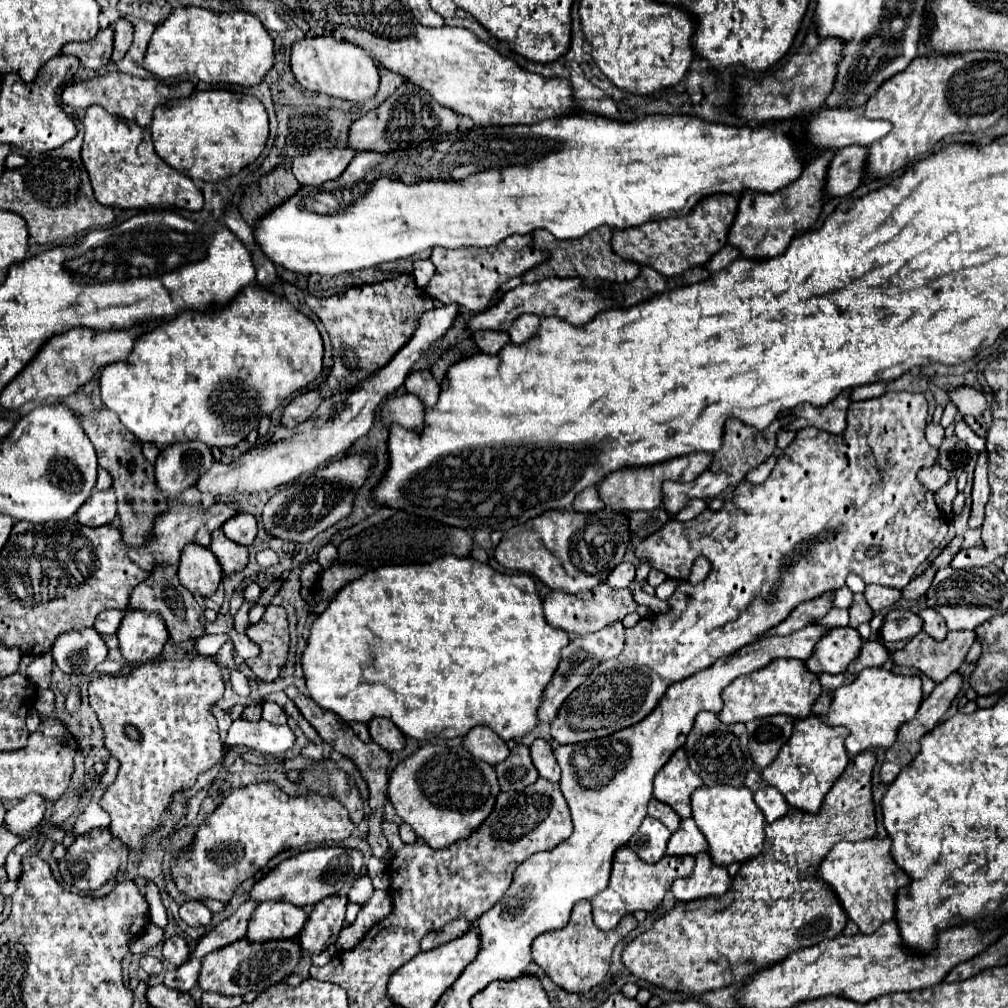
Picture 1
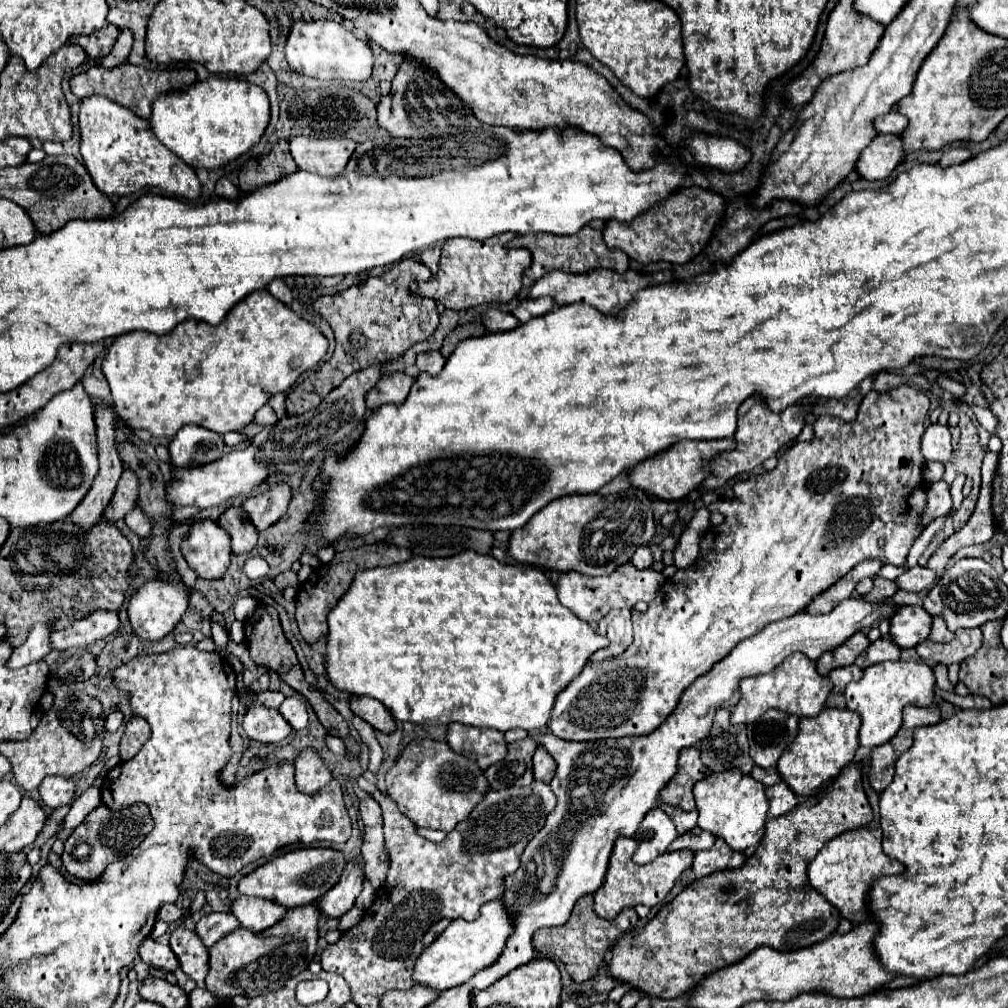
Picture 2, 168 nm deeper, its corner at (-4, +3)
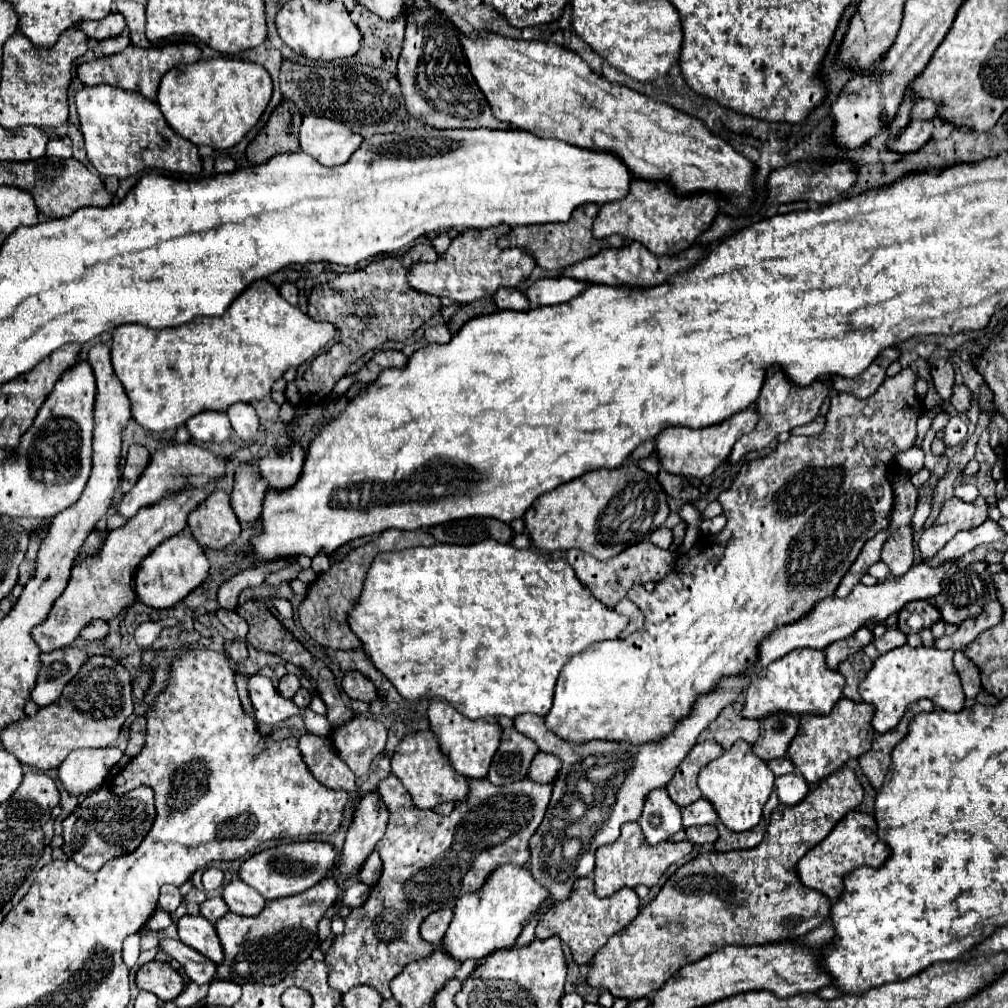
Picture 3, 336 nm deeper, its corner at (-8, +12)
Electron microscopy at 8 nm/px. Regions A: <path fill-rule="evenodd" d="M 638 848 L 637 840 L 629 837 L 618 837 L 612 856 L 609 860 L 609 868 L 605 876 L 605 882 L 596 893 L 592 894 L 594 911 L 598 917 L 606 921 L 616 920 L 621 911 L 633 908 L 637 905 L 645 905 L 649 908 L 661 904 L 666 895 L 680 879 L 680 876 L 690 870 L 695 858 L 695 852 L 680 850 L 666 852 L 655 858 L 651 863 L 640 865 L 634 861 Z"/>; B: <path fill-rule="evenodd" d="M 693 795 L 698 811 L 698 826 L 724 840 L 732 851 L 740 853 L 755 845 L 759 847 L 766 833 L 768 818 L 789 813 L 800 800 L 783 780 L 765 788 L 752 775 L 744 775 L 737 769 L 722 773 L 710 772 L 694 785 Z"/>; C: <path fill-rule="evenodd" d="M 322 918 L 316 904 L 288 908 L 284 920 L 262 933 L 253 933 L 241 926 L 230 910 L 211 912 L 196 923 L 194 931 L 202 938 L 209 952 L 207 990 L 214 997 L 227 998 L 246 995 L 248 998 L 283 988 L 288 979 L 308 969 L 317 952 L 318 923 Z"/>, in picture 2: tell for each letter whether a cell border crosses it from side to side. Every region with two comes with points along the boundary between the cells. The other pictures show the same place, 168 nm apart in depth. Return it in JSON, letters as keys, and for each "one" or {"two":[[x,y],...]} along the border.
{"A":"one","B":{"two":[[766,788],[765,795],[770,816]]},"C":{"two":[[240,926],[223,938],[207,949]]}}

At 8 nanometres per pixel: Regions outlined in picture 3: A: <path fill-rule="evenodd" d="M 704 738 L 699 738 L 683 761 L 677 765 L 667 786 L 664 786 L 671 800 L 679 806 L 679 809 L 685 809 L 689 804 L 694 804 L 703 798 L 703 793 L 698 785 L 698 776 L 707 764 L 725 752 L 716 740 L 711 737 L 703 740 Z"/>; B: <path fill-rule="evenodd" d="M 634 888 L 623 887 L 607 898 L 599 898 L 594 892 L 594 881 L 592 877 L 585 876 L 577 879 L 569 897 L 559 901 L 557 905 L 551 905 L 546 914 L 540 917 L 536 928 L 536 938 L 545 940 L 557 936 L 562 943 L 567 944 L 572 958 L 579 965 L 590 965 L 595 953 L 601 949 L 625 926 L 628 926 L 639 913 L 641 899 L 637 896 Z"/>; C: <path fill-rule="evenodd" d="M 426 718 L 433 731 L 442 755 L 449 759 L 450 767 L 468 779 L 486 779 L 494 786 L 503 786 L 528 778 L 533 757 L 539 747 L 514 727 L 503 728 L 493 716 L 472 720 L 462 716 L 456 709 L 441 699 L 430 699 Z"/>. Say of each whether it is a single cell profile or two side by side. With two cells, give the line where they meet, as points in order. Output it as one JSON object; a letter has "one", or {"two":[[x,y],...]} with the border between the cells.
{"A":"one","B":"one","C":{"two":[[502,729],[498,747],[492,755],[486,778]]}}

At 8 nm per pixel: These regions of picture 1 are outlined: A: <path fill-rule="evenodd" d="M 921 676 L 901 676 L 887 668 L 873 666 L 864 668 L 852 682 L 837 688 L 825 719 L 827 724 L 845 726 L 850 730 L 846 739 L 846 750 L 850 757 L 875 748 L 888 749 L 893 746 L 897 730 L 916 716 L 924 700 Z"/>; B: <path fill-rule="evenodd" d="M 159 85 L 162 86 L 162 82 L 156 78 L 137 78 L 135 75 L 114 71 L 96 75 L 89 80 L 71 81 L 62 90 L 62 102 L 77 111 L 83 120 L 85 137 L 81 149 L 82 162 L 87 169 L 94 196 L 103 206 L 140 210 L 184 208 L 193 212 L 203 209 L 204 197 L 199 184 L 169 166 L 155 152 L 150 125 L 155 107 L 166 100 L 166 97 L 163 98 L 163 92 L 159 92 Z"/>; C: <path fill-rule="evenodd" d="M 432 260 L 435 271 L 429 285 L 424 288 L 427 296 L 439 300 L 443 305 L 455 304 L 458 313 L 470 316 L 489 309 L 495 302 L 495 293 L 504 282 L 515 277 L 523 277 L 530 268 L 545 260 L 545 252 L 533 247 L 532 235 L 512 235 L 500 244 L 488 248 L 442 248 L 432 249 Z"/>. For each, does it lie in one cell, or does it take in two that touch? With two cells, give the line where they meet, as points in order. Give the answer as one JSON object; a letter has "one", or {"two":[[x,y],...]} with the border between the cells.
{"A":"one","B":{"two":[[80,115],[91,104],[97,103],[112,114],[132,120],[142,127],[149,127]]},"C":"one"}

